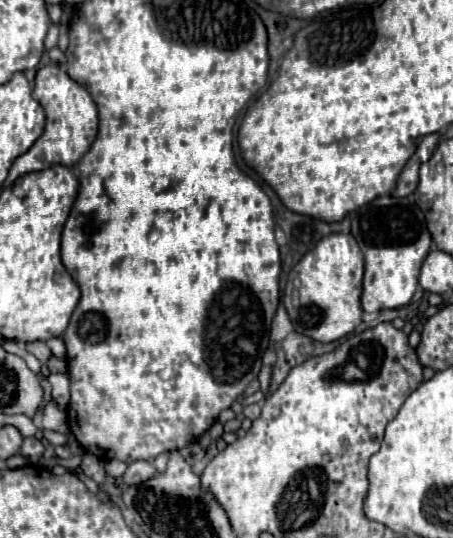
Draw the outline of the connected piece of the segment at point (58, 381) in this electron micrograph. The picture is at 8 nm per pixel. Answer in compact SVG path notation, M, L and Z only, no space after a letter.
M49 375L49 381L53 385L53 397L61 409L69 403L69 377L67 375Z

